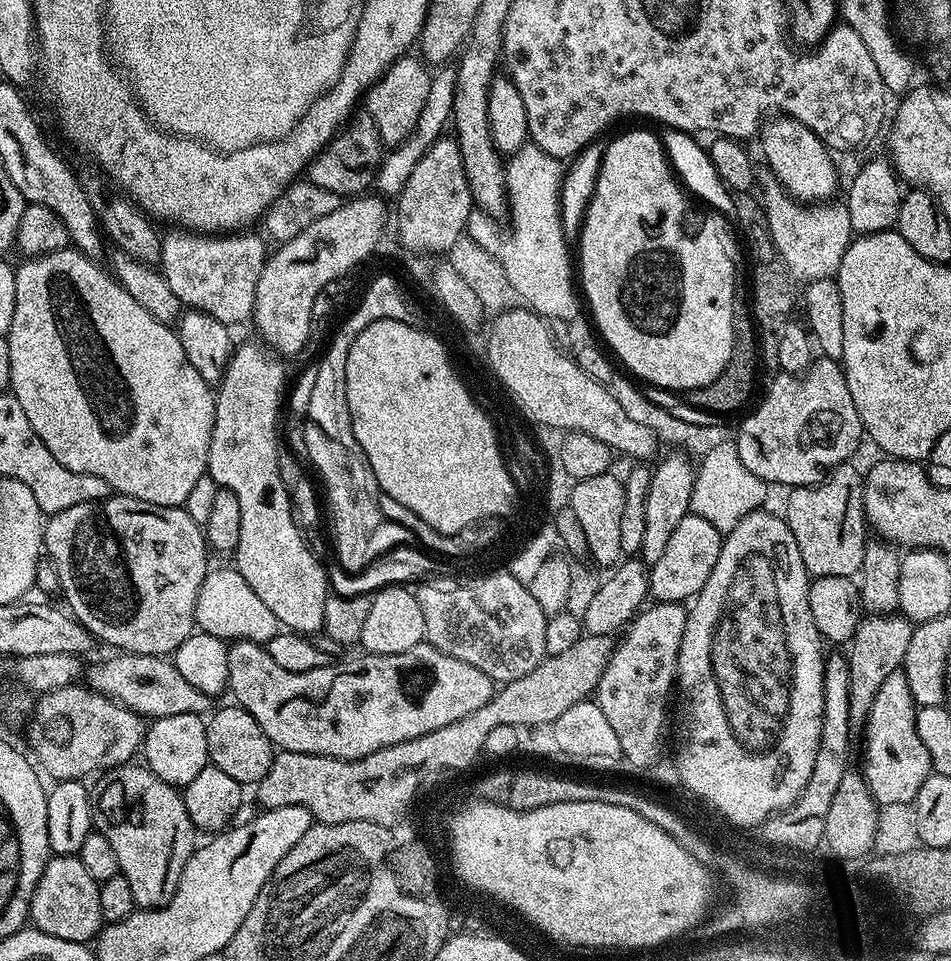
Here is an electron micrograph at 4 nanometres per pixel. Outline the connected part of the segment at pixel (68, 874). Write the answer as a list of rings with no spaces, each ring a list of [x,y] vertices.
[[[53,855],[38,878],[28,907],[31,923],[46,934],[54,934],[54,938],[66,938],[66,942],[88,944],[95,941],[102,927],[102,910],[98,910],[99,889],[99,883],[90,878],[79,855]]]

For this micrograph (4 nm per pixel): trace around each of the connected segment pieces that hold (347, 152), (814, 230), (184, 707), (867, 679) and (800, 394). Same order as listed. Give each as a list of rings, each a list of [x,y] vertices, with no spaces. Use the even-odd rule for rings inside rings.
[[[356,114],[322,151],[316,153],[306,169],[306,180],[343,198],[355,198],[367,193],[375,185],[376,173],[385,155],[386,145],[378,134],[374,118],[367,114]]]
[[[768,178],[764,184],[762,203],[769,219],[769,234],[792,277],[800,282],[835,277],[840,270],[842,254],[846,254],[854,239],[847,203],[812,202],[805,206],[788,195],[774,178]]]
[[[112,654],[101,664],[87,665],[86,684],[98,694],[134,710],[145,718],[169,716],[170,714],[208,714],[213,711],[213,697],[202,694],[202,690],[190,686],[182,674],[178,674],[171,659],[146,654]],[[88,676],[88,680],[87,680]]]
[[[868,614],[856,627],[856,632],[846,648],[850,674],[850,722],[852,725],[863,726],[868,723],[870,708],[874,706],[874,698],[878,698],[878,690],[882,690],[882,682],[886,682],[890,674],[901,671],[906,658],[906,646],[910,646],[913,627],[912,621],[907,620],[903,614],[886,616]]]
[[[813,359],[807,372],[780,374],[768,388],[764,401],[745,418],[734,435],[738,458],[750,474],[758,474],[769,486],[788,484],[789,489],[805,488],[808,484],[818,484],[833,468],[847,464],[853,459],[856,447],[862,440],[862,429],[854,398],[850,398],[850,386],[846,386],[844,369],[835,360]]]

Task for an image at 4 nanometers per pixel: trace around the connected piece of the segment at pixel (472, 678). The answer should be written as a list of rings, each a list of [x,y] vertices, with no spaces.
[[[253,640],[229,643],[228,657],[230,696],[236,699],[233,701],[239,707],[254,714],[254,722],[262,726],[277,749],[332,756],[336,760],[366,758],[366,754],[374,754],[386,746],[450,726],[450,722],[458,722],[458,718],[466,718],[466,714],[474,714],[474,710],[486,706],[494,691],[494,682],[482,674],[482,670],[470,666],[470,662],[442,654],[442,650],[427,642],[410,646],[410,650],[402,650],[402,654],[360,654],[357,660],[344,658],[339,662],[329,662],[318,670],[305,672],[282,670],[282,666],[277,666],[274,658],[270,658],[267,647],[255,644]]]

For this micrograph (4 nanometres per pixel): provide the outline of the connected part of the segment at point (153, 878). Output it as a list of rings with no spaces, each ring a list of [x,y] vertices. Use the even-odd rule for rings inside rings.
[[[143,763],[121,764],[119,768],[111,769],[110,776],[113,776],[113,780],[94,796],[95,827],[106,834],[118,858],[120,875],[126,878],[126,882],[130,882],[137,909],[164,908],[174,898],[182,870],[197,847],[198,830],[192,824],[183,795],[173,785],[162,782],[162,778],[154,775]]]

